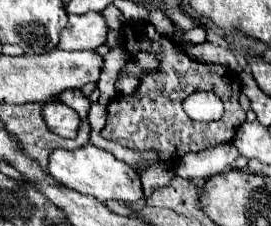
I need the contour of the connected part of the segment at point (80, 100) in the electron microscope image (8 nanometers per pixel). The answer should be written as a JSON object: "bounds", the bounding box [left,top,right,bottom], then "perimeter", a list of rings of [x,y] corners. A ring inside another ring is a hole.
{"bounds":[59,91,89,119],"perimeter":[[[63,91],[63,95],[59,95],[59,101],[73,107],[81,119],[87,119],[89,115],[89,99],[81,93],[81,91]]]}

